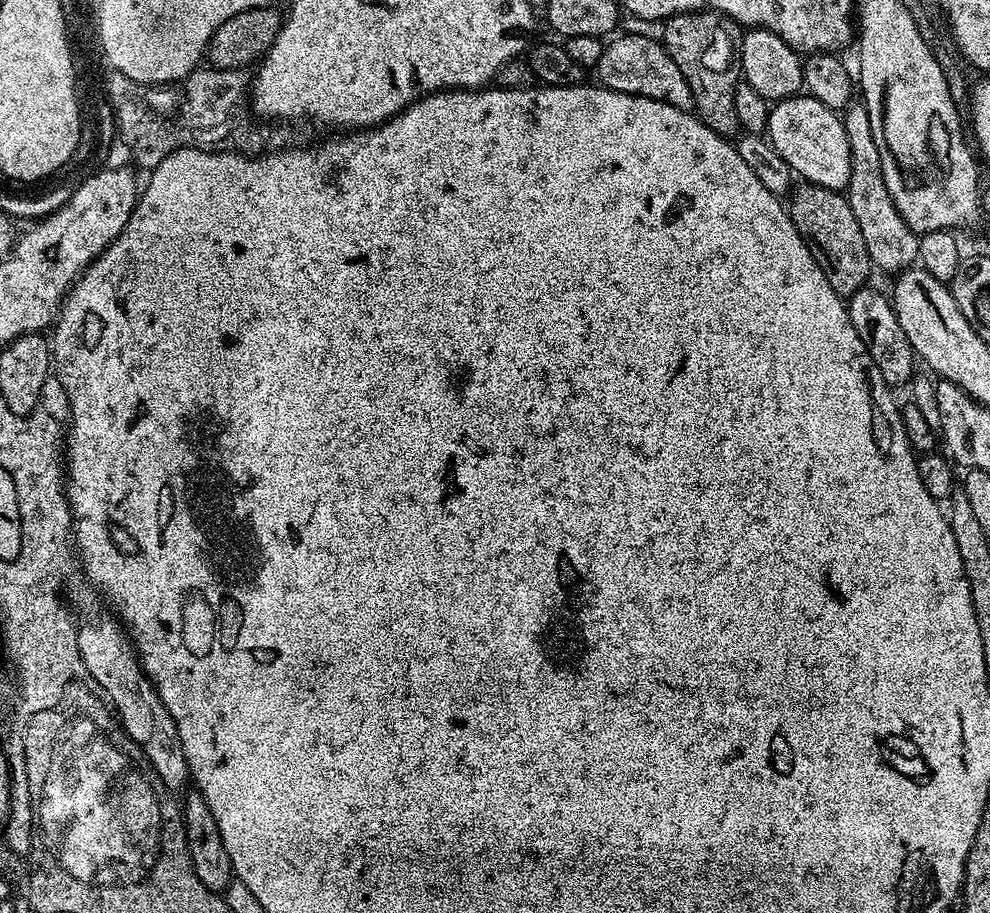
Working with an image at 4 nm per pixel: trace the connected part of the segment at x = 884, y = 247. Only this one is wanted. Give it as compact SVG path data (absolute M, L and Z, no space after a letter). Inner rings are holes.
M853 102L843 109L842 119L846 130L846 142L850 142L850 182L846 195L854 219L866 238L866 250L872 259L873 269L900 274L913 267L920 258L920 236L906 226L902 214L886 190L886 178L882 178L882 158L878 154L878 142L874 142L874 130L870 130L870 114L863 103Z

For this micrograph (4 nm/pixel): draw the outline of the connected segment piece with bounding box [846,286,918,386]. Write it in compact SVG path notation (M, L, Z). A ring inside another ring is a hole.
M865 286L847 297L850 322L854 322L854 330L858 330L858 338L862 338L870 358L874 358L874 366L878 366L878 374L882 374L884 381L889 386L907 385L917 371L915 368L916 364L918 365L918 357L906 338L906 330L902 330L898 322L898 314L892 308L891 299L872 287Z

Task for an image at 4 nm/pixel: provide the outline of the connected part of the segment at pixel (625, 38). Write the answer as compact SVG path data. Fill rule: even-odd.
M629 34L613 35L604 45L602 58L598 58L594 75L600 79L597 81L603 87L615 92L666 102L675 108L685 110L692 108L690 82L686 82L686 78L682 78L682 70L678 70L678 66L674 66L674 58L670 58L663 43L651 41L650 38Z

